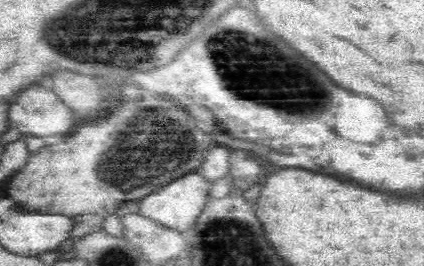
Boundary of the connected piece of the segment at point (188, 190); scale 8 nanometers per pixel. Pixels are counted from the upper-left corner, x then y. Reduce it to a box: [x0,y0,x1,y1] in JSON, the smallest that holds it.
[139,172,211,233]

